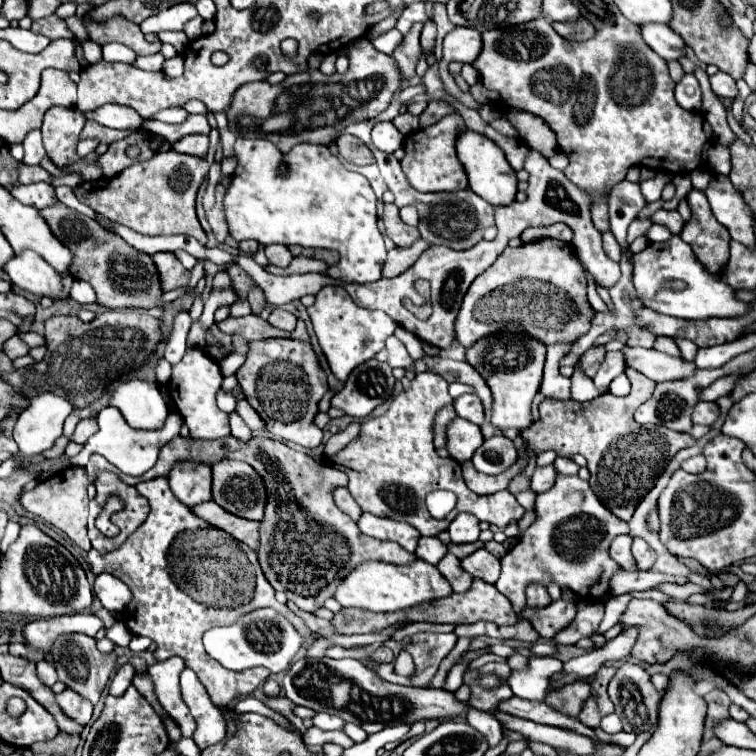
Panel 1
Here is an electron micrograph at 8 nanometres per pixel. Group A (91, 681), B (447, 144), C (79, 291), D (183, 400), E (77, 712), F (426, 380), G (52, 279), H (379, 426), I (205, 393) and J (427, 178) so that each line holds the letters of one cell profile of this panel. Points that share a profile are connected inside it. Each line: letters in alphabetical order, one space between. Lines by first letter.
A
B J
C
D I
E
F H
G

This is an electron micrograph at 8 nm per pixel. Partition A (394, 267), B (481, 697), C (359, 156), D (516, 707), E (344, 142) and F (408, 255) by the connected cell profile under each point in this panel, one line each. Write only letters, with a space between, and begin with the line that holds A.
A F
B
C E
D

